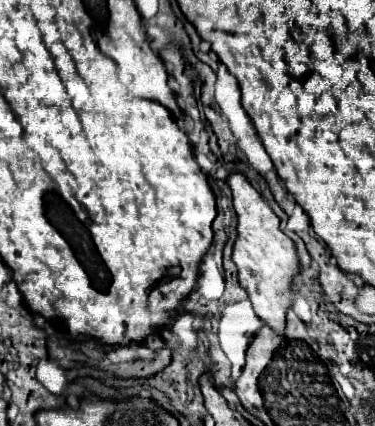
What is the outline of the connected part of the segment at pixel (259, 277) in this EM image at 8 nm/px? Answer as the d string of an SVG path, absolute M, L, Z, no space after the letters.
M232 173L228 177L228 187L232 189L234 211L238 217L238 237L234 241L232 261L238 269L240 285L246 289L256 315L276 333L284 333L286 309L292 307L292 277L298 271L296 247L292 239L280 231L278 215L270 209L270 205L262 199L262 195L250 185L244 175Z

